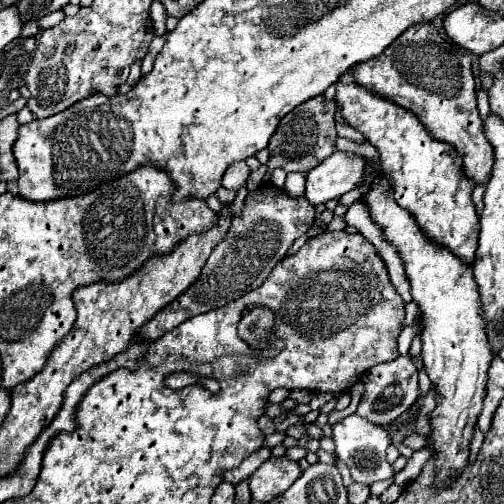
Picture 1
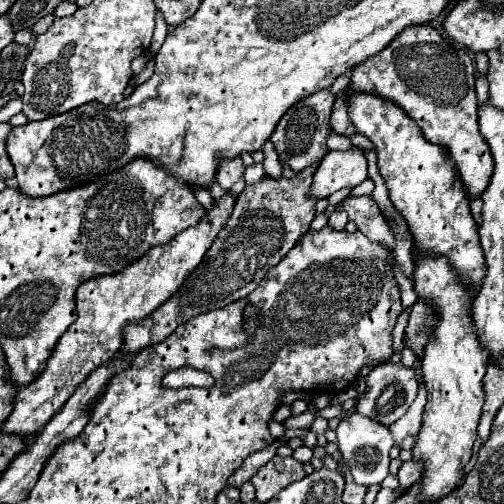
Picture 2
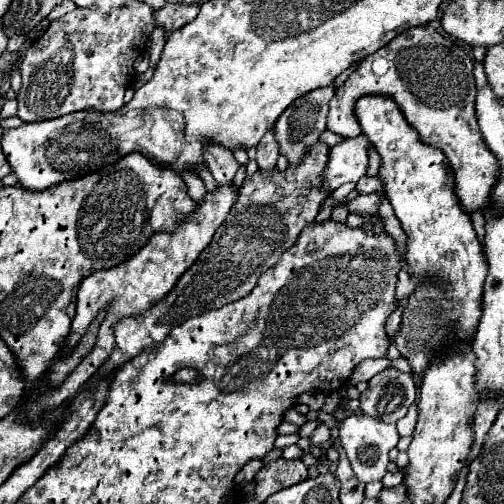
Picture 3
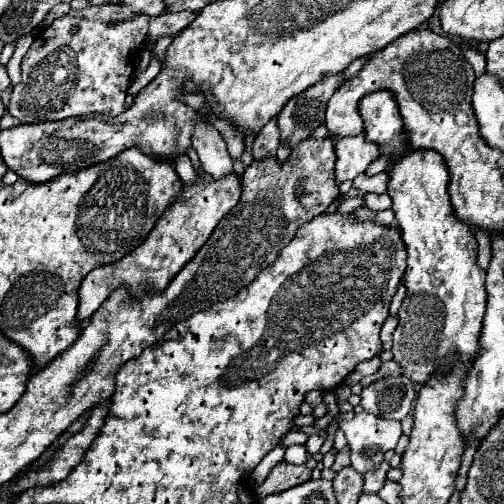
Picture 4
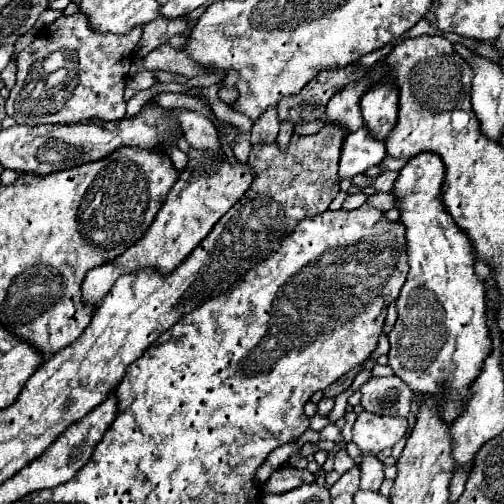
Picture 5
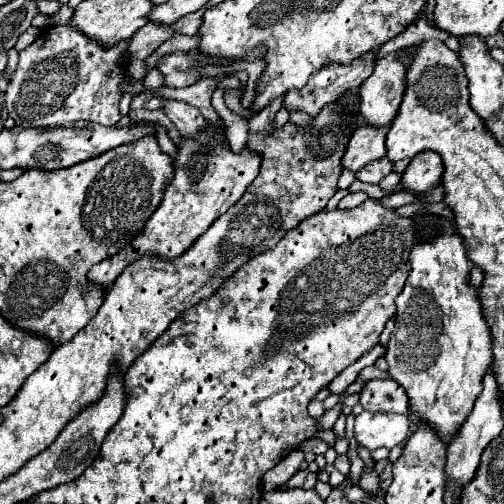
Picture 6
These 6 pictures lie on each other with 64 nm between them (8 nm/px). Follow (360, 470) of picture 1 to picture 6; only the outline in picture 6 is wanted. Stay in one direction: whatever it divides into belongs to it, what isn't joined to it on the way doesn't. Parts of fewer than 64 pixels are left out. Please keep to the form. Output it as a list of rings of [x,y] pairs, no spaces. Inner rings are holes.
[[[364,410],[356,416],[354,438],[368,450],[380,446],[394,448],[408,438],[408,424],[408,414],[380,414]]]

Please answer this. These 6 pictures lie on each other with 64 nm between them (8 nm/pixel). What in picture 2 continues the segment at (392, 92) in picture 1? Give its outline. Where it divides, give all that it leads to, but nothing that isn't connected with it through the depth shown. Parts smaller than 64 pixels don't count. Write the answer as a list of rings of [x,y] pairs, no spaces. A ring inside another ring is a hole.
[[[408,26],[402,30],[380,54],[360,62],[350,76],[350,86],[336,96],[330,116],[330,128],[336,134],[352,136],[356,128],[350,124],[346,112],[348,92],[378,94],[382,98],[392,98],[422,130],[428,142],[448,148],[450,158],[456,164],[458,176],[464,184],[466,196],[470,200],[480,198],[490,184],[494,158],[486,140],[478,130],[478,104],[474,92],[474,64],[468,50],[444,42],[440,32],[432,26]]]

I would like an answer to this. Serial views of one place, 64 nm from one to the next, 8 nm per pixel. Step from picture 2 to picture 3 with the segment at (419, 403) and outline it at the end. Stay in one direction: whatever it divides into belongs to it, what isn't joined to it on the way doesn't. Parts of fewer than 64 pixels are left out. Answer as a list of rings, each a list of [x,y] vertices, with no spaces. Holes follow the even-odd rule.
[[[412,404],[412,408],[408,410],[408,414],[396,424],[400,436],[412,436],[414,426],[416,426],[416,418],[418,418],[418,414],[414,414],[414,408],[416,408],[416,404]]]

